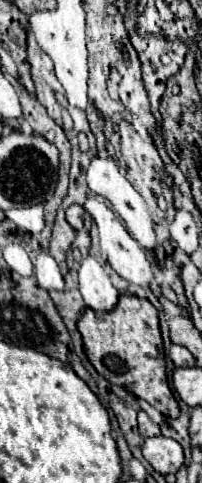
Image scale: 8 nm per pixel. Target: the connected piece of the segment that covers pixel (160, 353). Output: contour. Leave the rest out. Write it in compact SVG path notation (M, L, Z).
M121 296L111 312L95 312L87 308L83 318L79 318L77 328L81 332L89 362L105 380L149 402L167 418L179 416L179 406L165 374L165 350L157 310L147 300L137 296Z

